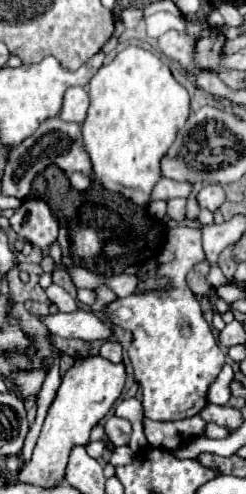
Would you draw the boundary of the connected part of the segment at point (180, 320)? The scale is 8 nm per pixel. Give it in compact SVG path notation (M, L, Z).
M177 286L177 290L165 290L165 294L131 294L123 300L115 300L107 306L109 320L121 328L133 332L133 340L137 346L131 346L129 360L135 370L135 380L143 386L143 408L145 416L151 420L181 420L195 416L207 404L207 390L211 382L215 382L217 374L225 364L225 356L219 350L209 324L203 320L199 302L189 286Z

